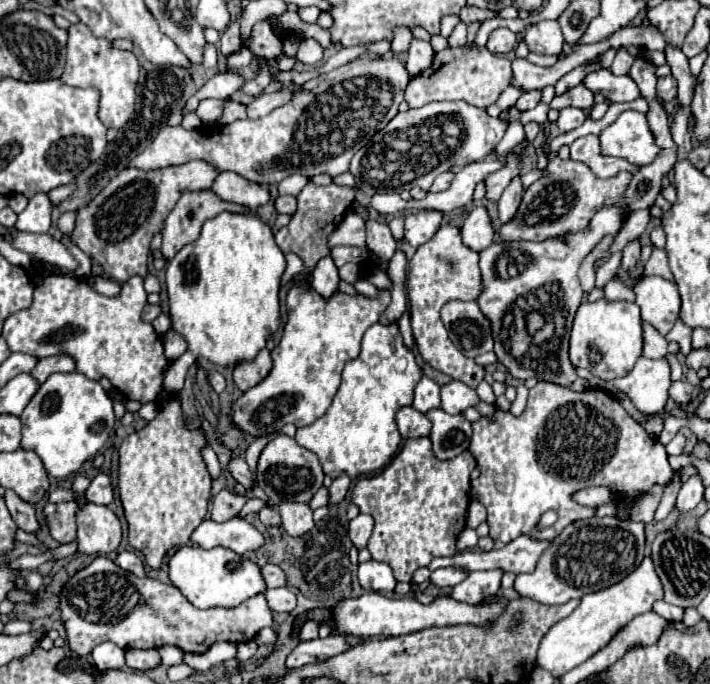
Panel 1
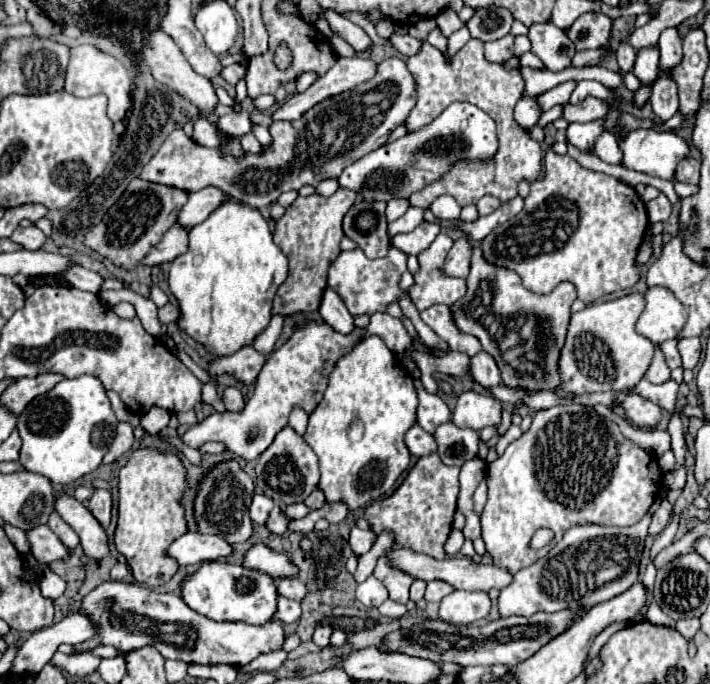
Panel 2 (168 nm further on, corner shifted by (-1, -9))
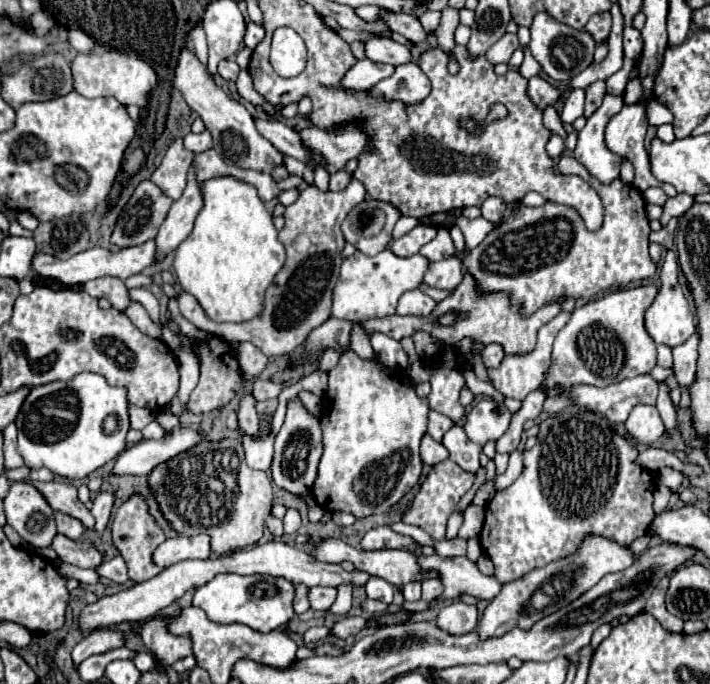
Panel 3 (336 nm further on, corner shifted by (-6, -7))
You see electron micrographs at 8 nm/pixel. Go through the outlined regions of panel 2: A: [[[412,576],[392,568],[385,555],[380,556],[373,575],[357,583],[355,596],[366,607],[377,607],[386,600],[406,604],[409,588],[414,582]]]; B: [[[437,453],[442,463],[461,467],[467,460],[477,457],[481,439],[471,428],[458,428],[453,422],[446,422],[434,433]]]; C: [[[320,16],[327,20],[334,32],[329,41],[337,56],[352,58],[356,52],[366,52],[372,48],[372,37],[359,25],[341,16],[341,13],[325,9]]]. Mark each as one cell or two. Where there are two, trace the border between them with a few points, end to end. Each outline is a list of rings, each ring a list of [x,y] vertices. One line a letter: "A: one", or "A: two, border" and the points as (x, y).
A: two, border (373, 574), (384, 586), (389, 598)
B: one
C: two, border (333, 34), (341, 36), (356, 51)

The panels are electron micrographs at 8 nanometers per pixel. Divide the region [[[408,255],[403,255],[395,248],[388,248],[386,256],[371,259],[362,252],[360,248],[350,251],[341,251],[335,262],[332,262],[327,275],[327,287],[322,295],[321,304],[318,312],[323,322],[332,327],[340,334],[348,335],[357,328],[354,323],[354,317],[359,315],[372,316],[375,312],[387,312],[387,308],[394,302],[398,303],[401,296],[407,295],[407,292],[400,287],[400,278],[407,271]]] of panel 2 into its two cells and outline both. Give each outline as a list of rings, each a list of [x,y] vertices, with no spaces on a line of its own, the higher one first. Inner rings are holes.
[[[360,248],[350,251],[341,251],[335,262],[332,262],[327,275],[327,287],[334,290],[342,302],[348,308],[352,317],[359,315],[372,316],[375,312],[387,312],[387,308],[394,302],[398,303],[401,296],[407,295],[407,292],[400,287],[400,278],[407,271],[408,255],[403,255],[395,248],[388,248],[386,256],[371,259],[362,252]]]
[[[329,287],[325,288],[317,311],[320,312],[323,322],[340,334],[348,335],[357,328],[354,317],[348,312],[348,308],[346,308],[340,296]]]

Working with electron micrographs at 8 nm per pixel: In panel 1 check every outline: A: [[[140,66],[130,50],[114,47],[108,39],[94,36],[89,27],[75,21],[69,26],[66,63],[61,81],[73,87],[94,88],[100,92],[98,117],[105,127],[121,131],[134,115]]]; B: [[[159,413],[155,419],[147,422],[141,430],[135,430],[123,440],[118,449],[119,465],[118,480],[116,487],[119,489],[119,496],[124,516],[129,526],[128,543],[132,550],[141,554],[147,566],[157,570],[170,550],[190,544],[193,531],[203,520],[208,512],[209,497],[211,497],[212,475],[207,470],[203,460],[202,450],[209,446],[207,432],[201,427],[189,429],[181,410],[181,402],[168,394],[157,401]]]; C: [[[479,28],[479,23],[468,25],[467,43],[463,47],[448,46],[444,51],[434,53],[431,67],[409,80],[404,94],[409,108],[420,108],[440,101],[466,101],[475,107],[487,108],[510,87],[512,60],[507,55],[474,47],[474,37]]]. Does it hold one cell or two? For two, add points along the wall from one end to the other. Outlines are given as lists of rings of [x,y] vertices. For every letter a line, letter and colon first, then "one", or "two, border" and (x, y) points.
A: one
B: one
C: one

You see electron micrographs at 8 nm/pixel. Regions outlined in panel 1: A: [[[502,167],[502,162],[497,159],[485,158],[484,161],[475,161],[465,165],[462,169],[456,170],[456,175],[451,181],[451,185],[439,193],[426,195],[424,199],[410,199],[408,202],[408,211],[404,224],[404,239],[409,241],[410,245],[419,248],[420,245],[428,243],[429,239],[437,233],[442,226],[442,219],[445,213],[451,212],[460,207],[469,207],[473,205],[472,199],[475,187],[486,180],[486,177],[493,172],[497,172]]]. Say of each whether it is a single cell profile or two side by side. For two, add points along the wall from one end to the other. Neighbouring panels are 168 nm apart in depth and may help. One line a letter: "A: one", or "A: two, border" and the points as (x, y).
A: two, border (408, 211), (432, 208), (441, 210), (444, 213)

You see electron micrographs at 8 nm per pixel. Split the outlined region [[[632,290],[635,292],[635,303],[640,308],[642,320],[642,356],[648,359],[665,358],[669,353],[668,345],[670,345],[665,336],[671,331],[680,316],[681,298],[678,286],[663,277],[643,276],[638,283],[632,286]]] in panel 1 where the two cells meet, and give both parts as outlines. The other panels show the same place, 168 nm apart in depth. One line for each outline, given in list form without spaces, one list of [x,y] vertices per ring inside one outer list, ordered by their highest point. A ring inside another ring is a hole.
[[[643,276],[632,286],[642,322],[647,322],[666,336],[680,316],[681,298],[677,284],[663,277]]]
[[[642,322],[643,348],[642,356],[648,359],[665,358],[668,351],[667,341],[664,335],[661,335],[653,325]]]

